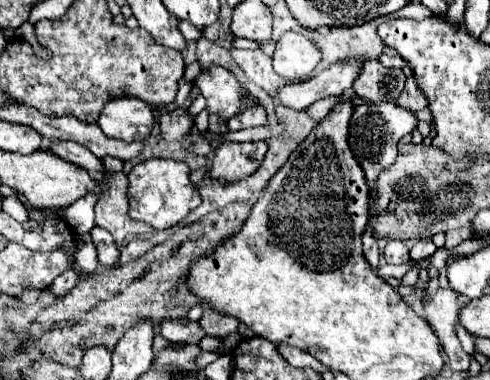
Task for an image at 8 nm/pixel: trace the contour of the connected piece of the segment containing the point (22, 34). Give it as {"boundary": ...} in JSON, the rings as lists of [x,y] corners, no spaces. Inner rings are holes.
{"boundary":[[[24,22],[24,24],[16,30],[16,36],[18,36],[18,38],[26,38],[26,42],[30,42],[32,46],[38,44],[36,34],[34,34],[34,24],[32,24],[32,22]]]}

